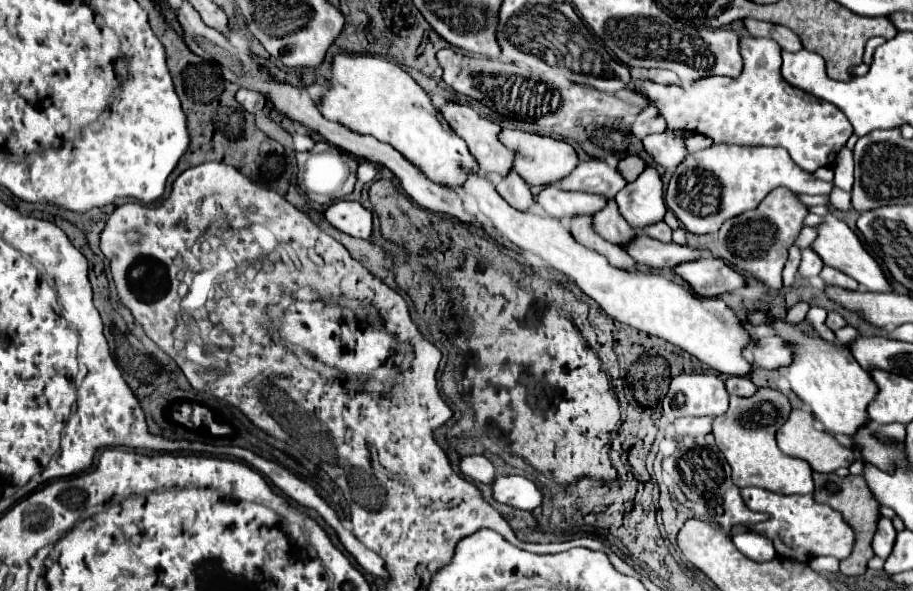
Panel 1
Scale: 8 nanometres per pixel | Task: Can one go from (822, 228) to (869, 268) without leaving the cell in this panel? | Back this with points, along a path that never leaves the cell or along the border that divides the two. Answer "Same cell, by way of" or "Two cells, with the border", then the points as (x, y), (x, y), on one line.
Same cell, by way of (843, 256)

